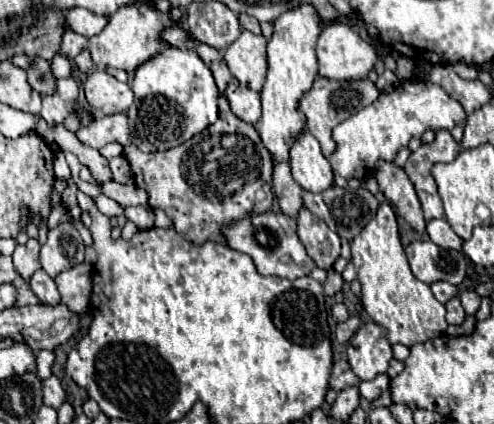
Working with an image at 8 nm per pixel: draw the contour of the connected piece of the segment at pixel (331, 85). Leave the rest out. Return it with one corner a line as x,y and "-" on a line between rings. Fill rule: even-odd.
317,78
315,80
313,88
303,96
299,108
307,116
307,130
319,140
325,156
331,156
337,148
337,144
331,136
331,130
339,122
349,118
353,112
365,108
365,104
371,104
373,100
377,100
377,96
379,96
379,90
369,80
353,80
353,82
337,82
337,80
329,80
329,78

